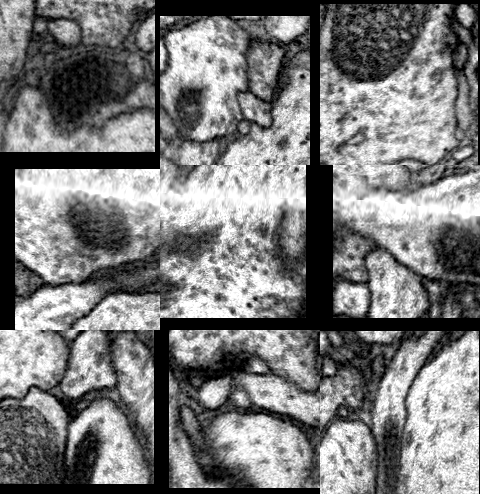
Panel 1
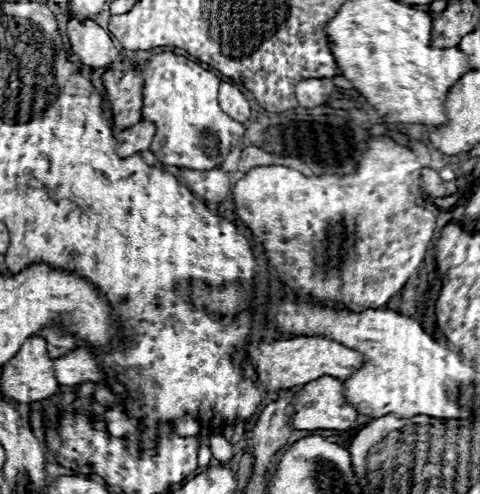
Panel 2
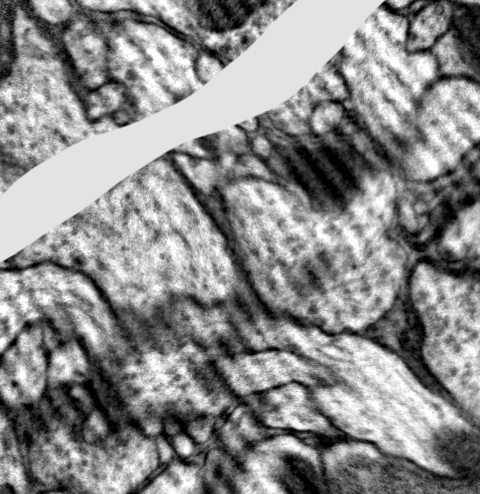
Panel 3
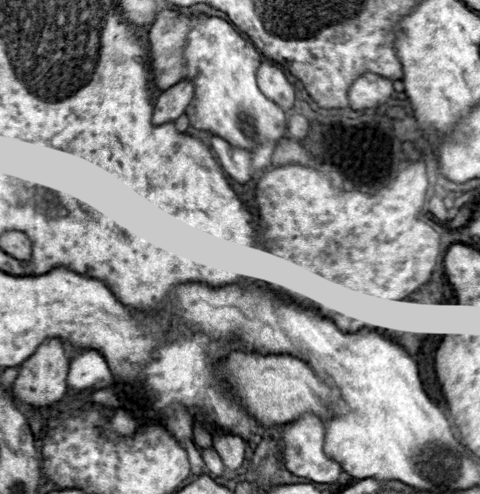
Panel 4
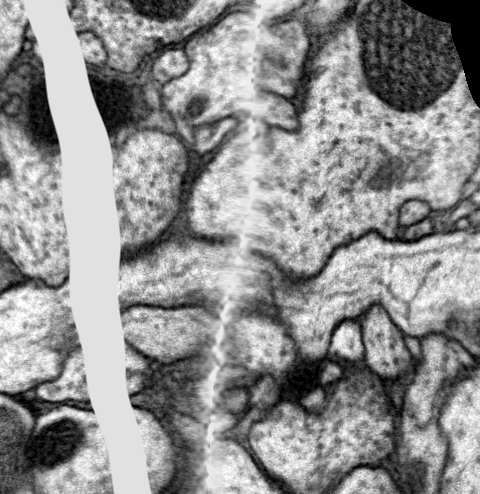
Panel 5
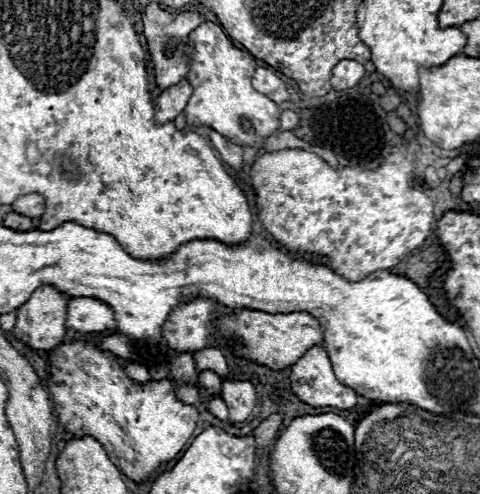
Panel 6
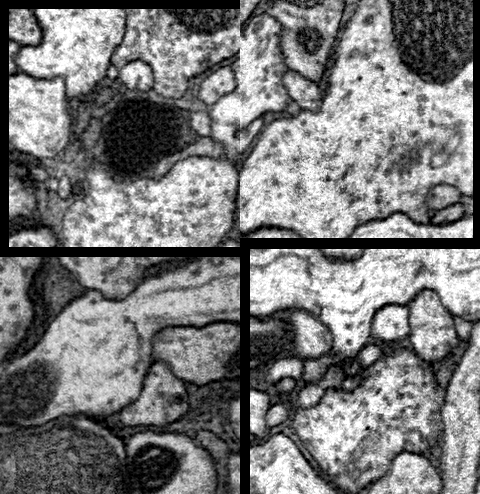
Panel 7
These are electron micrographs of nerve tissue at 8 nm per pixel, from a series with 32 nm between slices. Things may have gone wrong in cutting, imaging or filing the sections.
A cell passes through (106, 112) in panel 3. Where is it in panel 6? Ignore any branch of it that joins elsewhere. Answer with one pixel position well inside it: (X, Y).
(171, 103)

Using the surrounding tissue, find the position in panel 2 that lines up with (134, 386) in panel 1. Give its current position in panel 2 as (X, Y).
(276, 436)

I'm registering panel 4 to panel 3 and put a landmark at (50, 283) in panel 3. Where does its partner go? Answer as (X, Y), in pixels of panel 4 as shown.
(65, 295)

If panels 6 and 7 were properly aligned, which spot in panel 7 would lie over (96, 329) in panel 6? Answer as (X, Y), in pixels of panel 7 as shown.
(386, 339)

